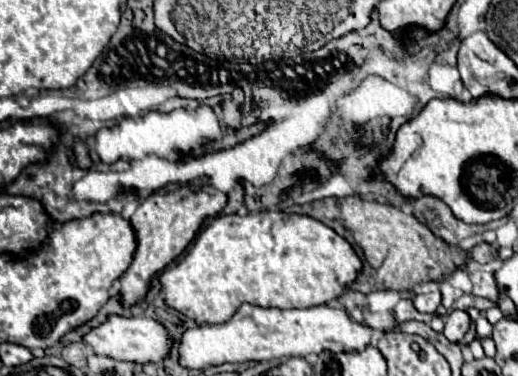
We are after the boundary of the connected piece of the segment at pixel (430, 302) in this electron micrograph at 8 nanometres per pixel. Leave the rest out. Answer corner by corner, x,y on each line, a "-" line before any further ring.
433,290
433,292
421,292
421,294
417,294
415,298
413,298
413,304
415,304
415,308
419,310
419,312
435,312
437,310
437,306
441,306
441,300
443,300
443,296
441,296
441,292
439,290

